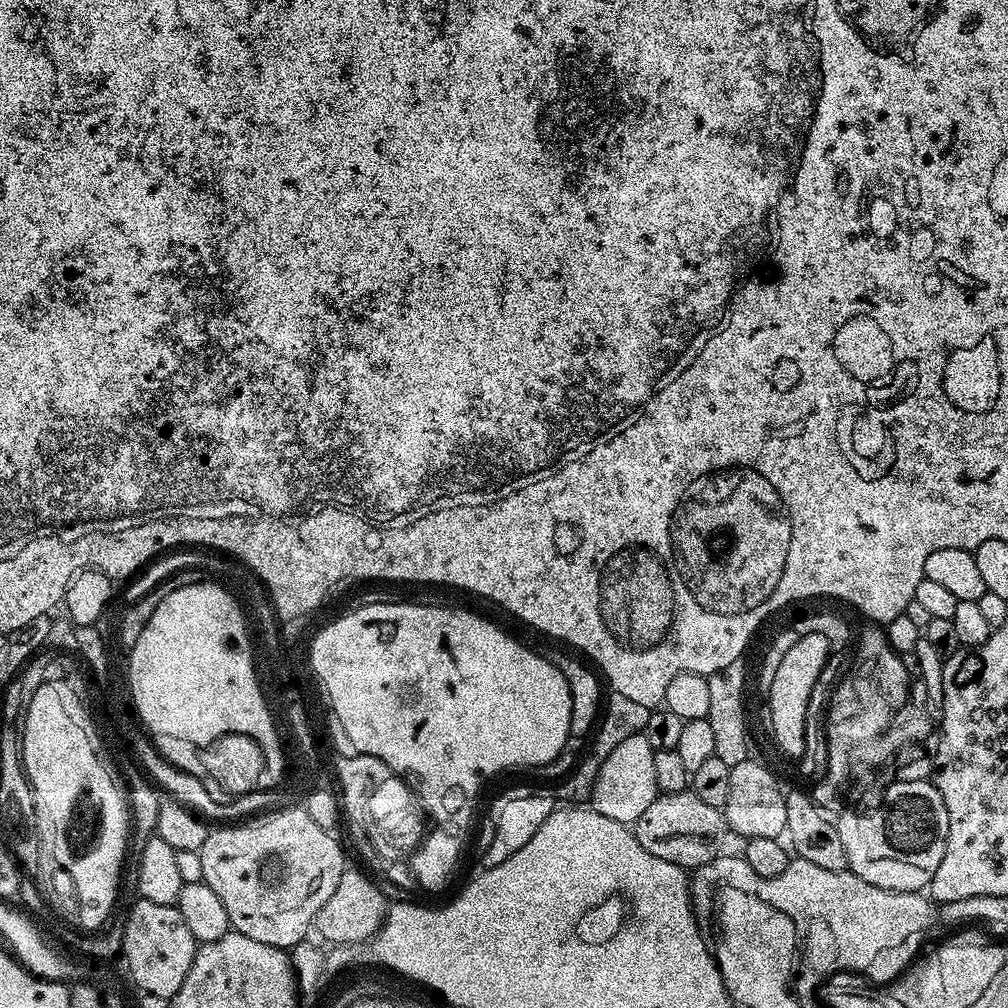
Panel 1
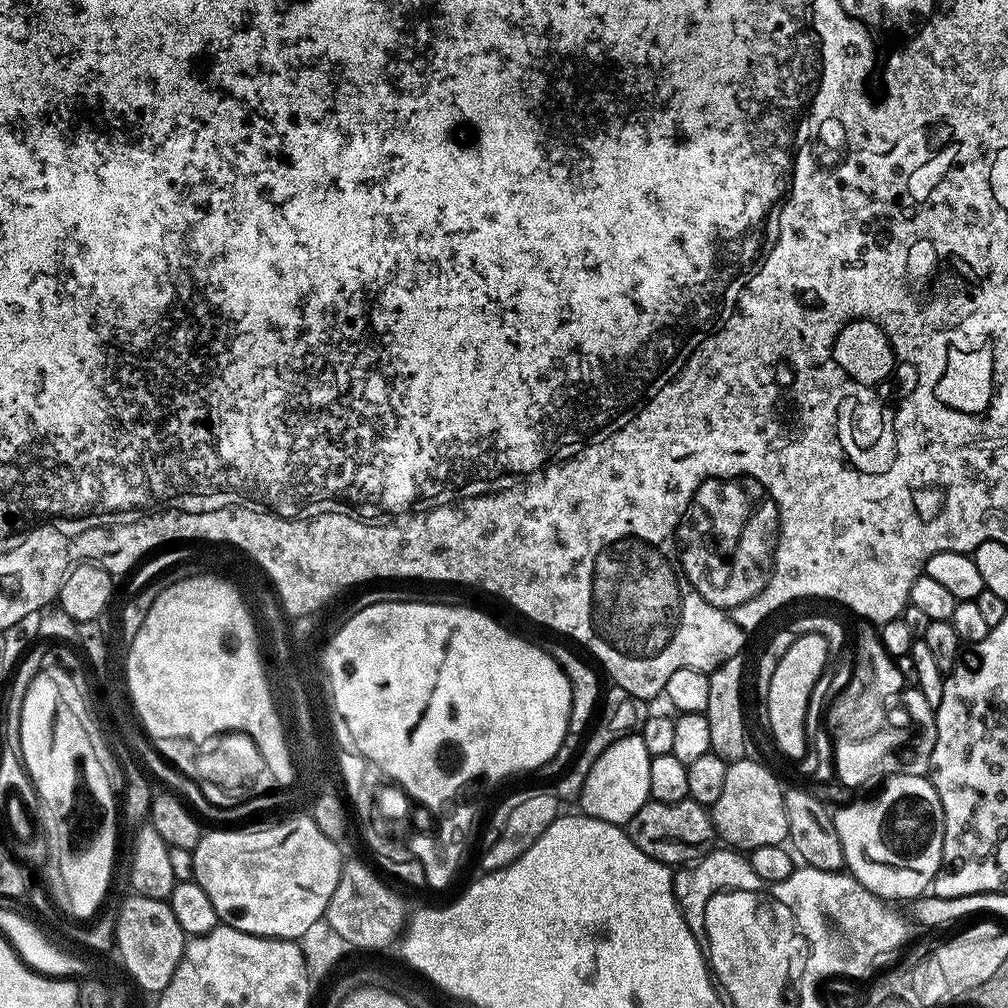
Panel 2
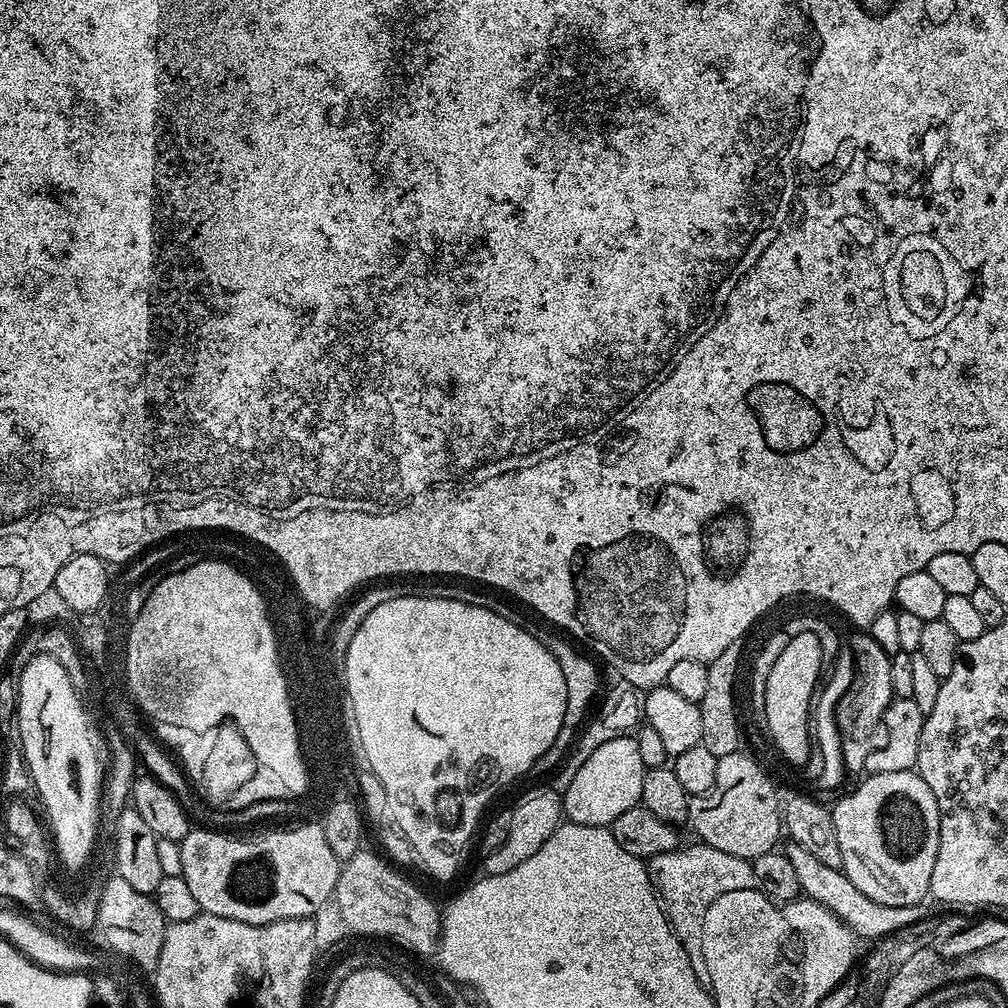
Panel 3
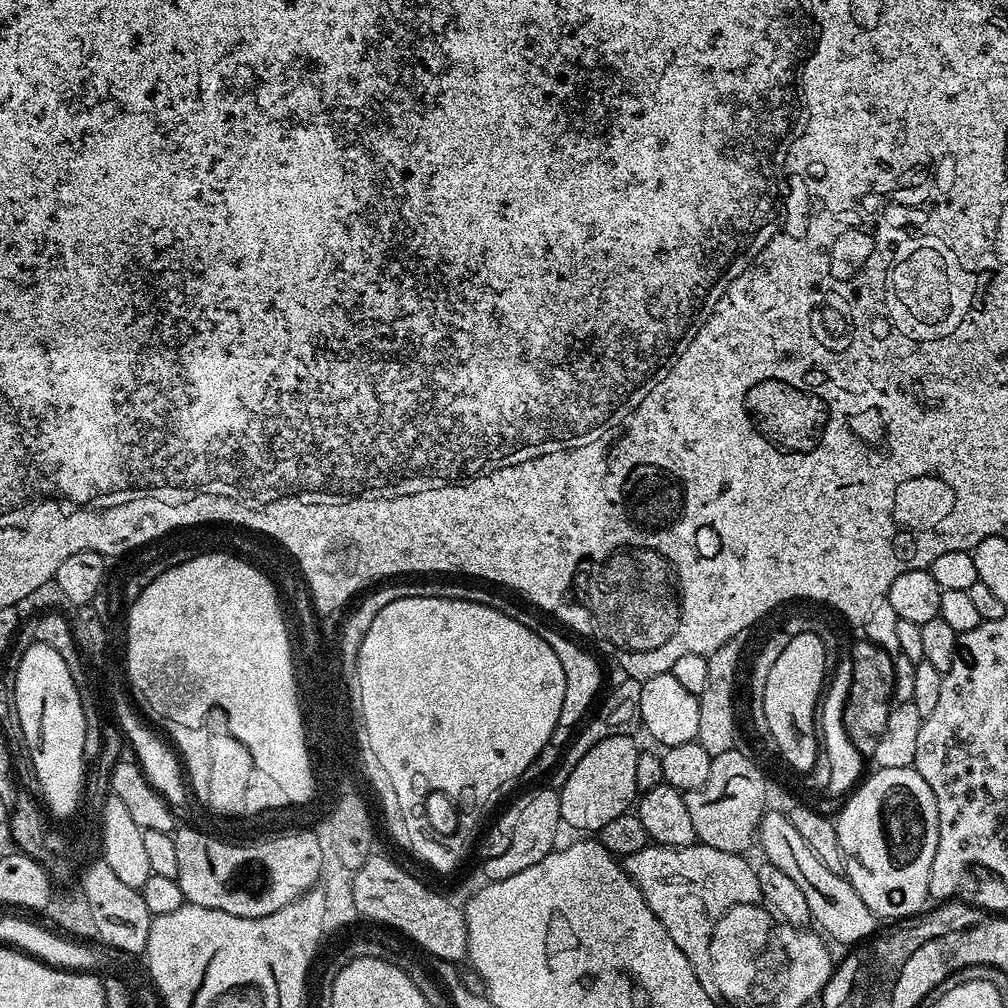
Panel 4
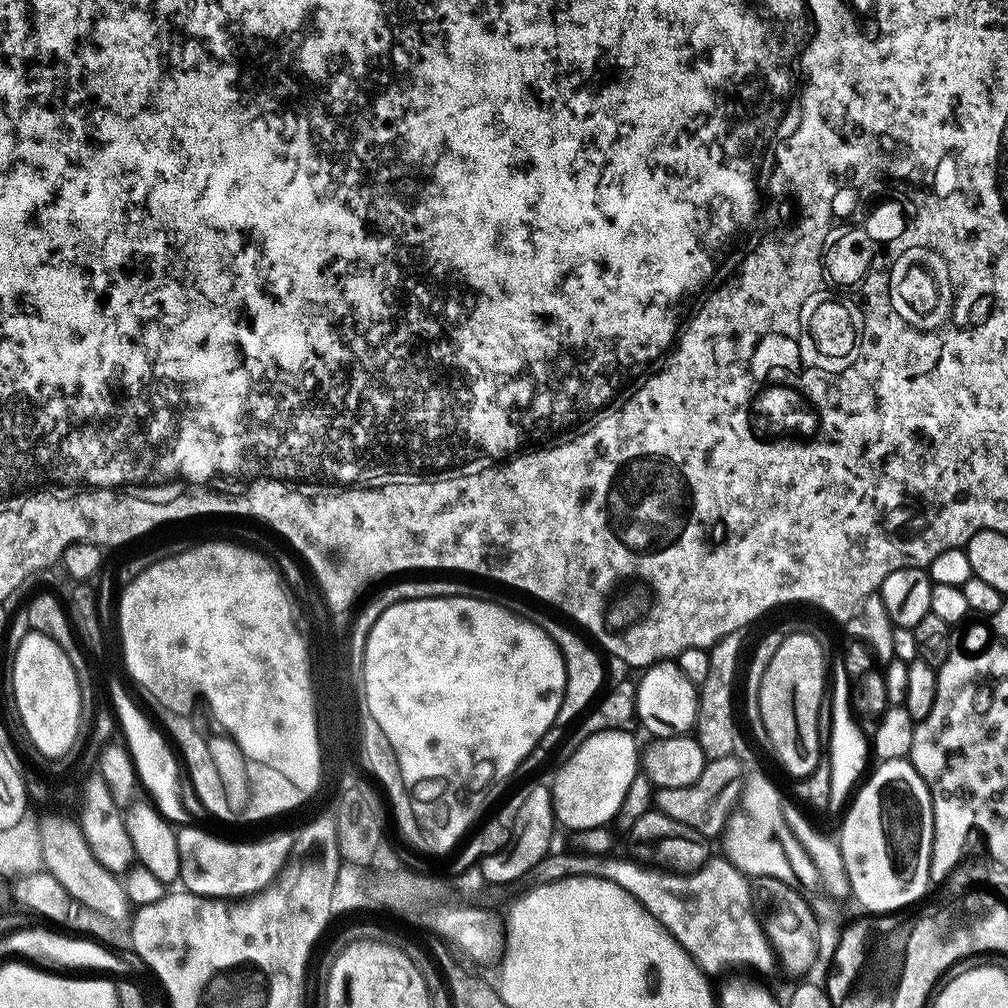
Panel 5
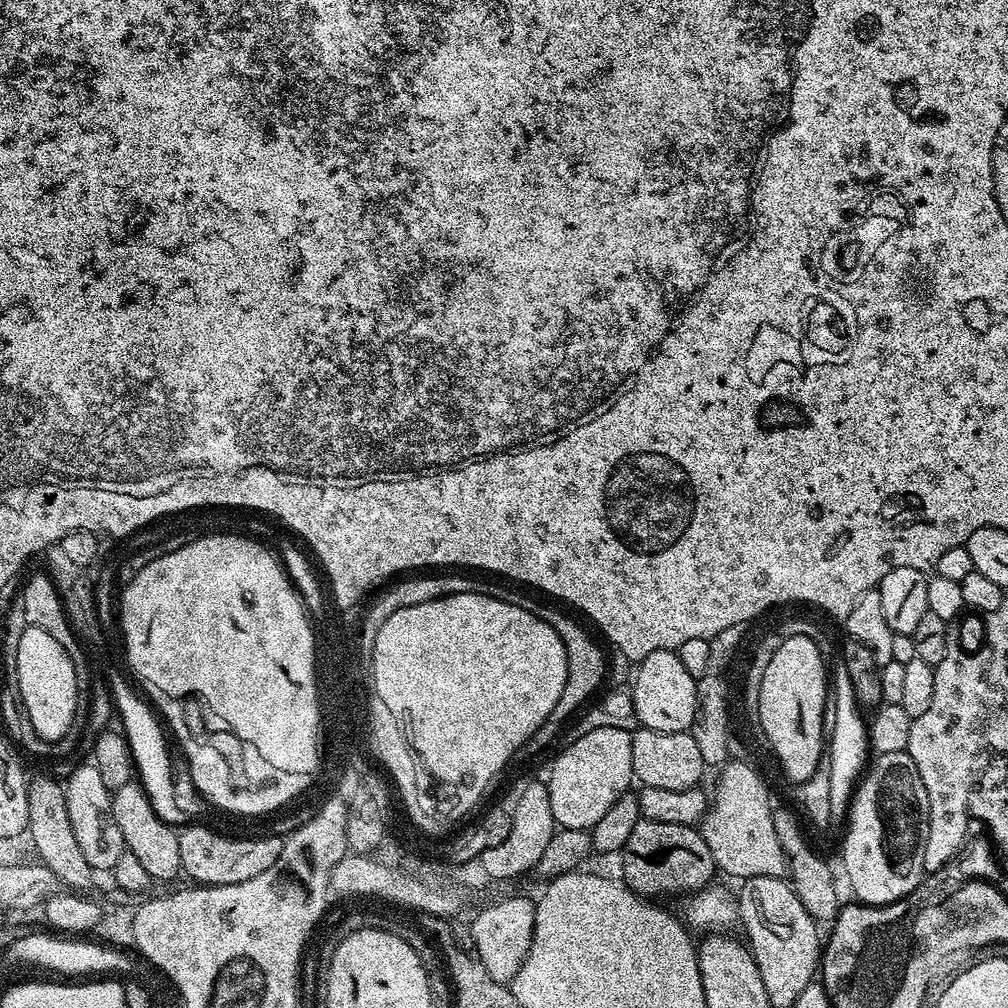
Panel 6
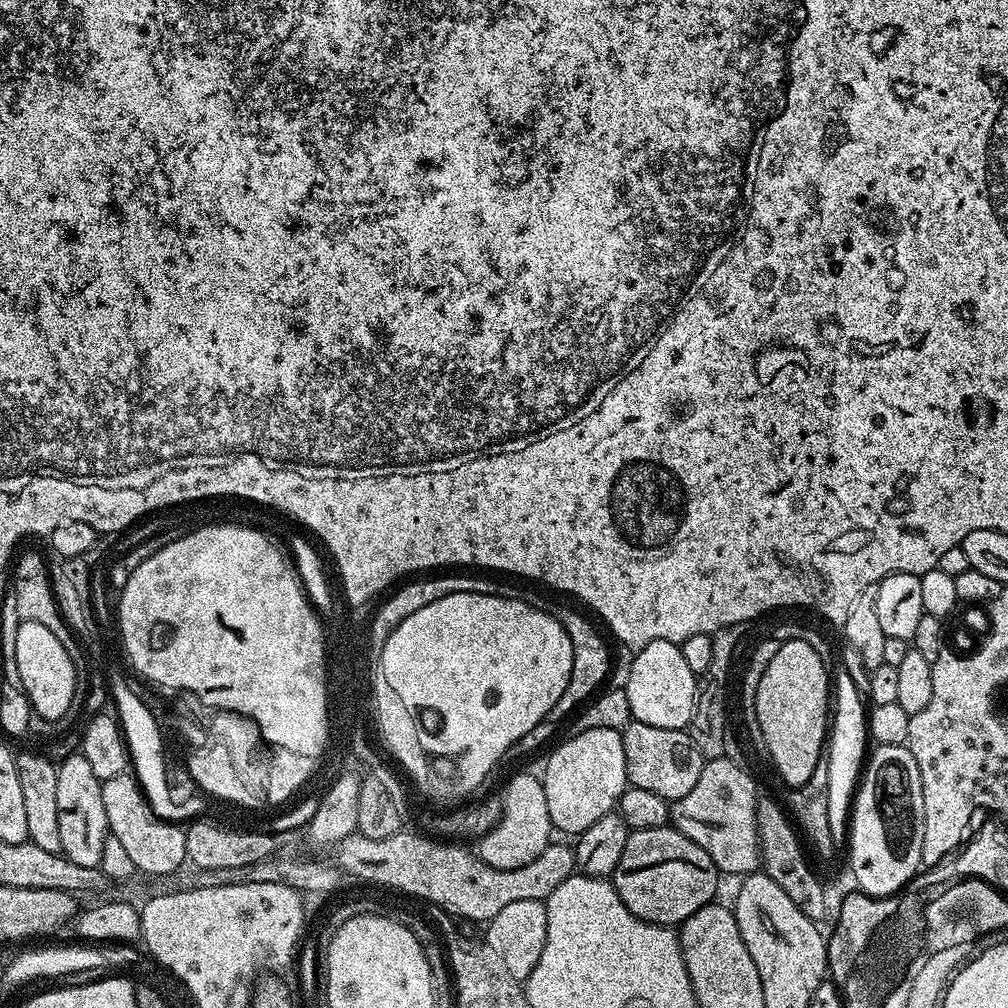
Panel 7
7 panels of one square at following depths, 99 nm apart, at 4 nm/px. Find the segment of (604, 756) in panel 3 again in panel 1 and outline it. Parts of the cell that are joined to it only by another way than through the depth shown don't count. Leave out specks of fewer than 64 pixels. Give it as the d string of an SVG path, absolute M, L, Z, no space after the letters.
M641 734L626 738L626 742L622 742L619 746L614 746L614 751L610 754L610 758L606 758L606 762L602 762L602 766L598 770L598 778L594 782L590 806L598 814L604 815L605 818L614 818L614 822L632 826L635 825L638 818L642 818L646 806L650 806L650 802L654 802L654 798L657 795L658 789L654 778L654 751L646 736Z

